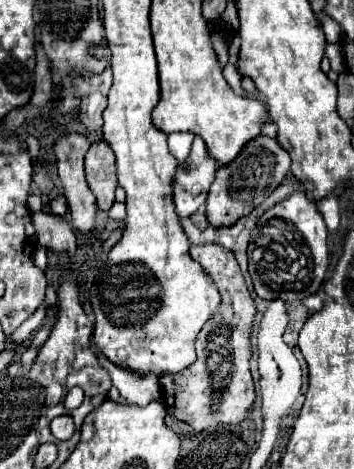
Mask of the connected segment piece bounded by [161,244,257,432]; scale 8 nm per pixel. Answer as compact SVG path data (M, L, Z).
M219 244L191 246L191 256L215 280L221 294L221 306L197 336L197 362L179 372L161 376L163 400L167 410L181 422L187 422L195 432L211 428L211 424L239 424L247 418L255 404L255 388L249 370L251 360L251 330L255 320L255 302L245 286L235 256Z

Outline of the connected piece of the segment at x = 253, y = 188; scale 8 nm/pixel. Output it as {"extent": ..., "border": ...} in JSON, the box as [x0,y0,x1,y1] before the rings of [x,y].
{"extent":[207,136,291,228],"border":[[[259,136],[245,146],[245,150],[227,166],[219,166],[207,198],[207,220],[213,228],[233,226],[239,218],[251,214],[263,200],[283,182],[289,172],[291,158],[277,140]]]}

